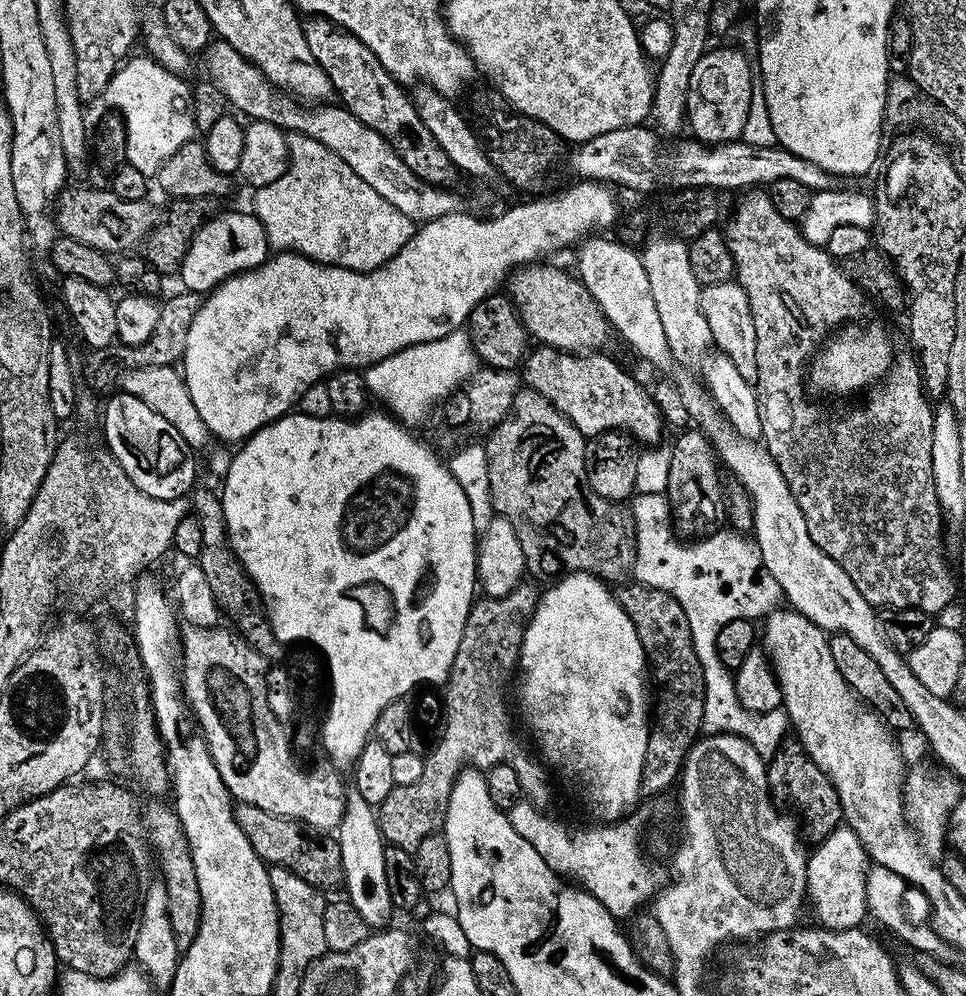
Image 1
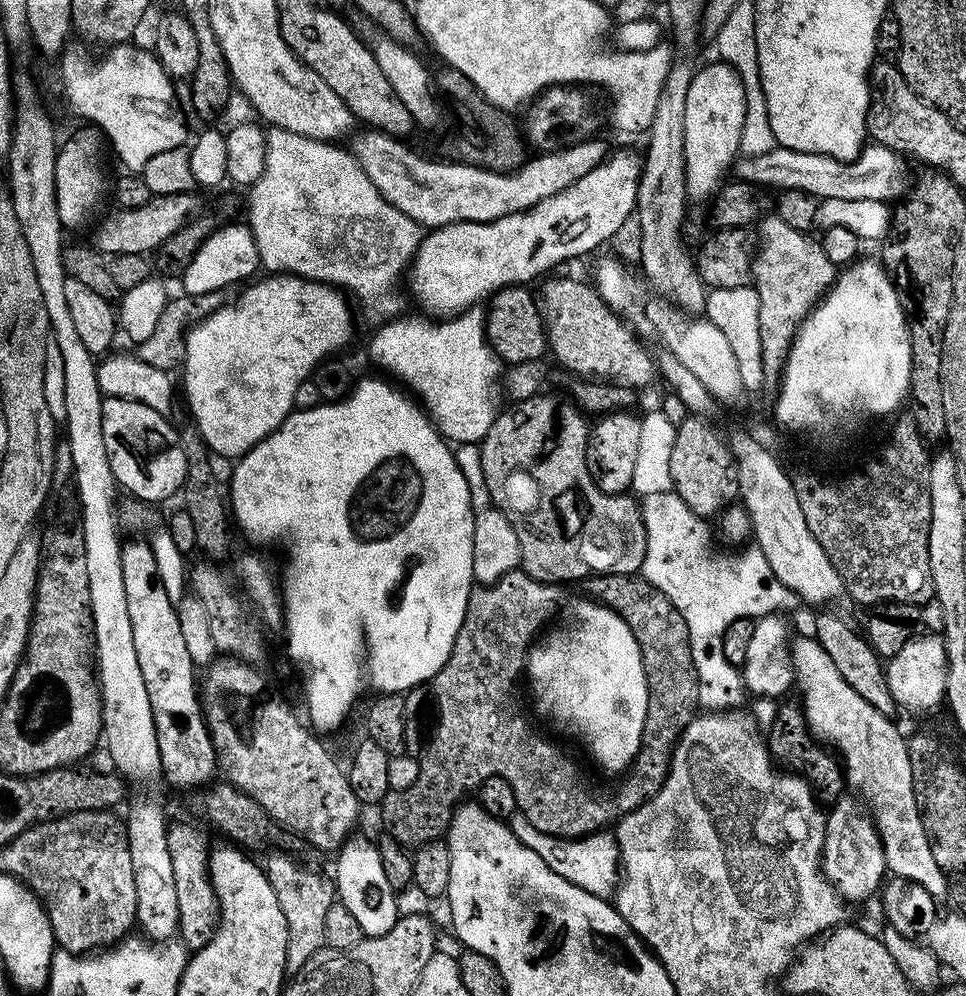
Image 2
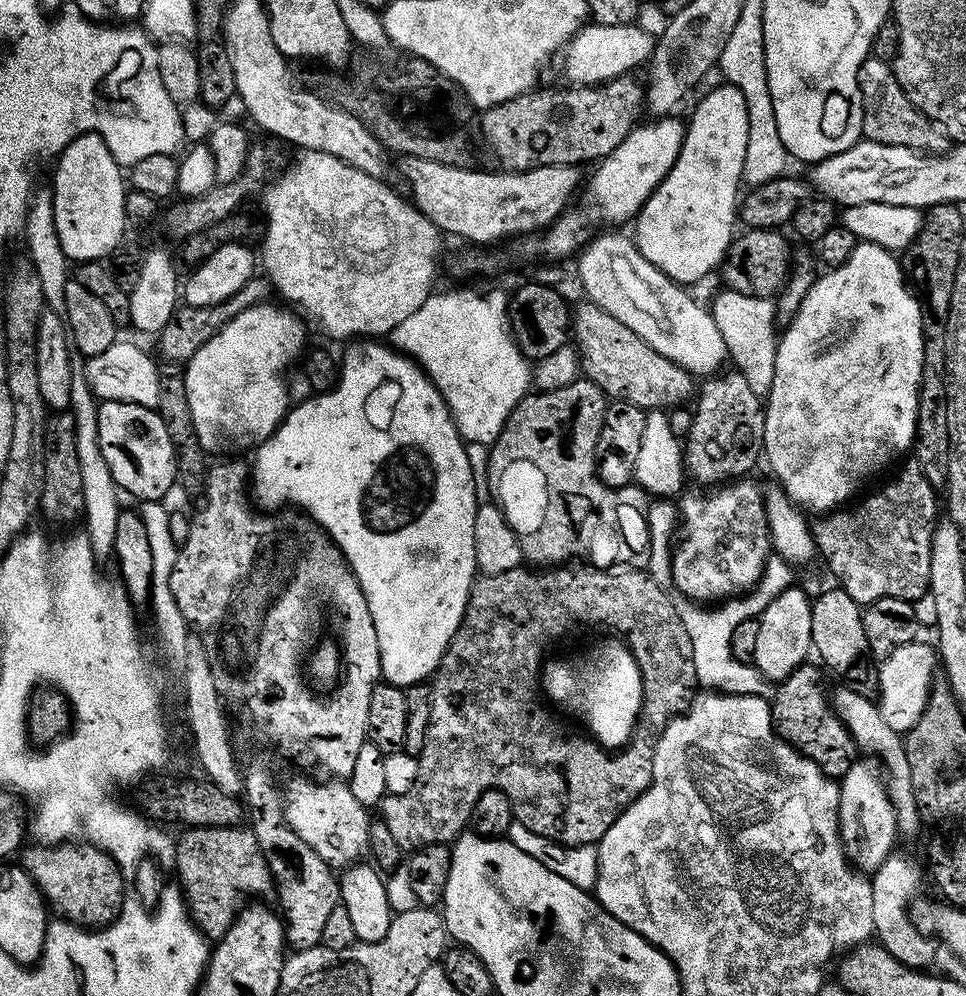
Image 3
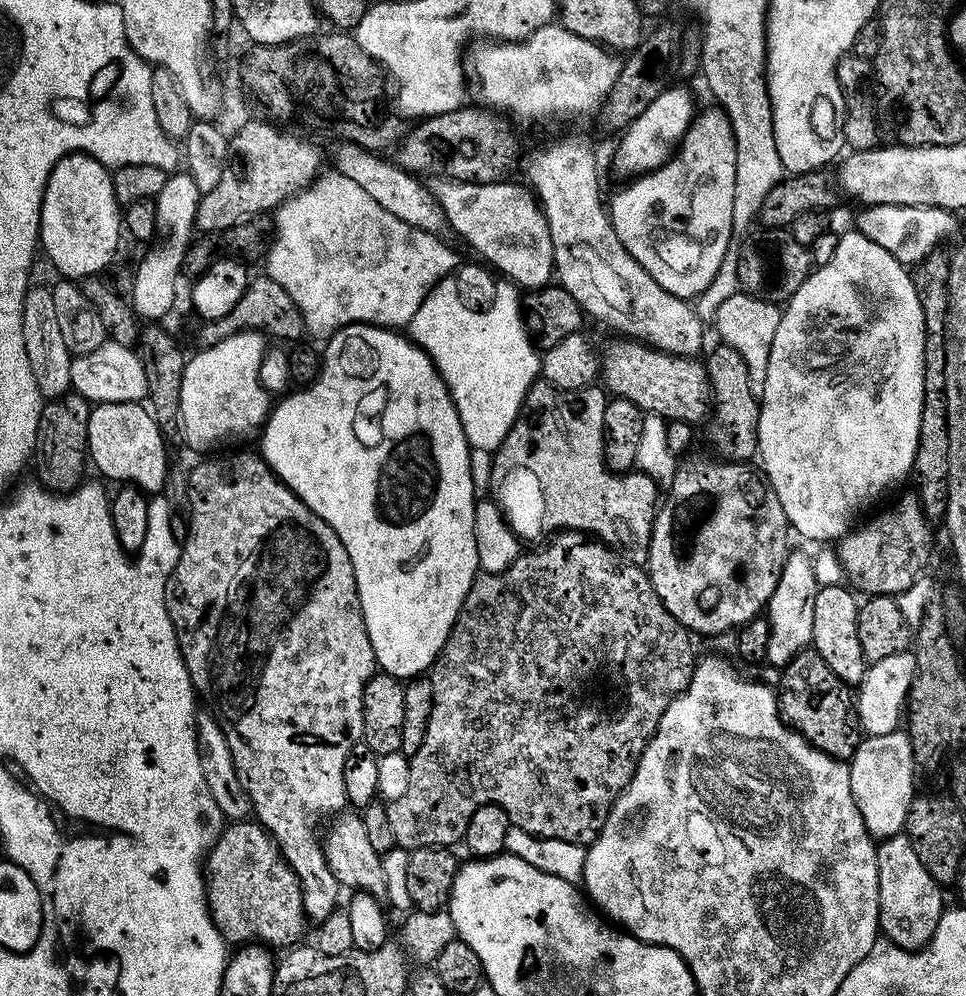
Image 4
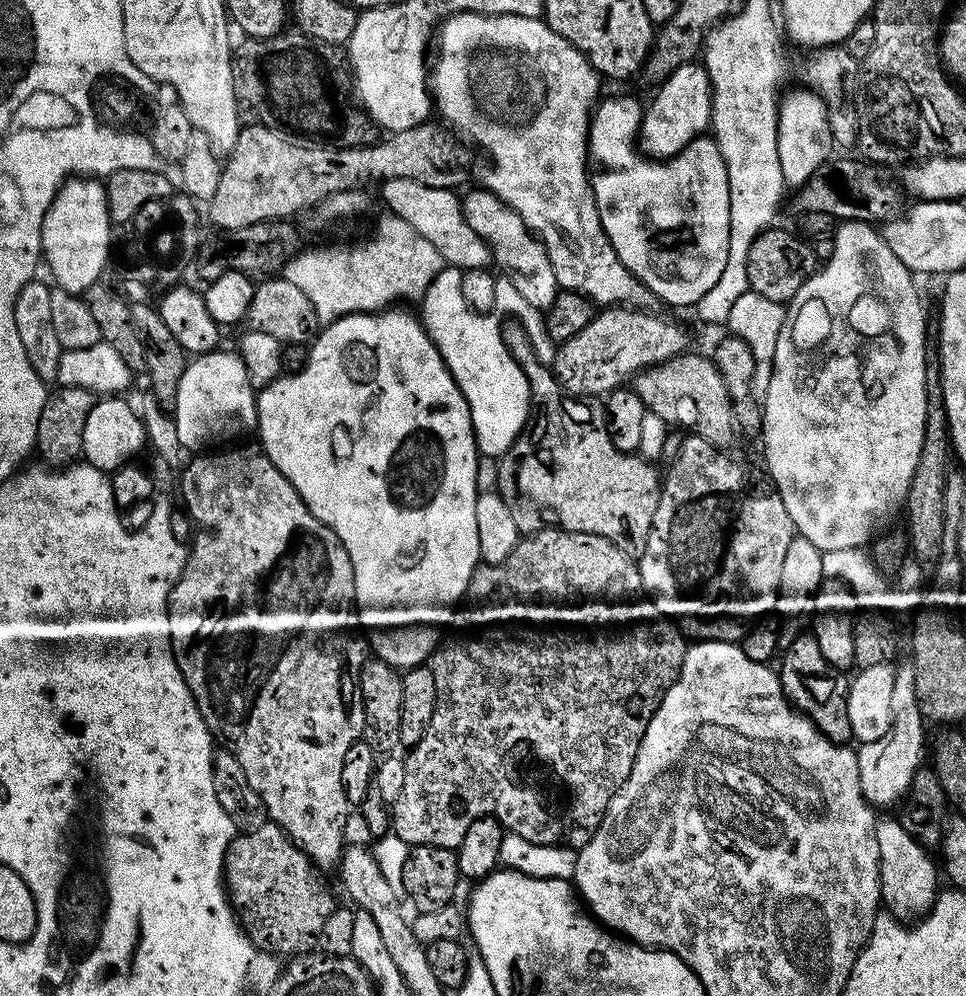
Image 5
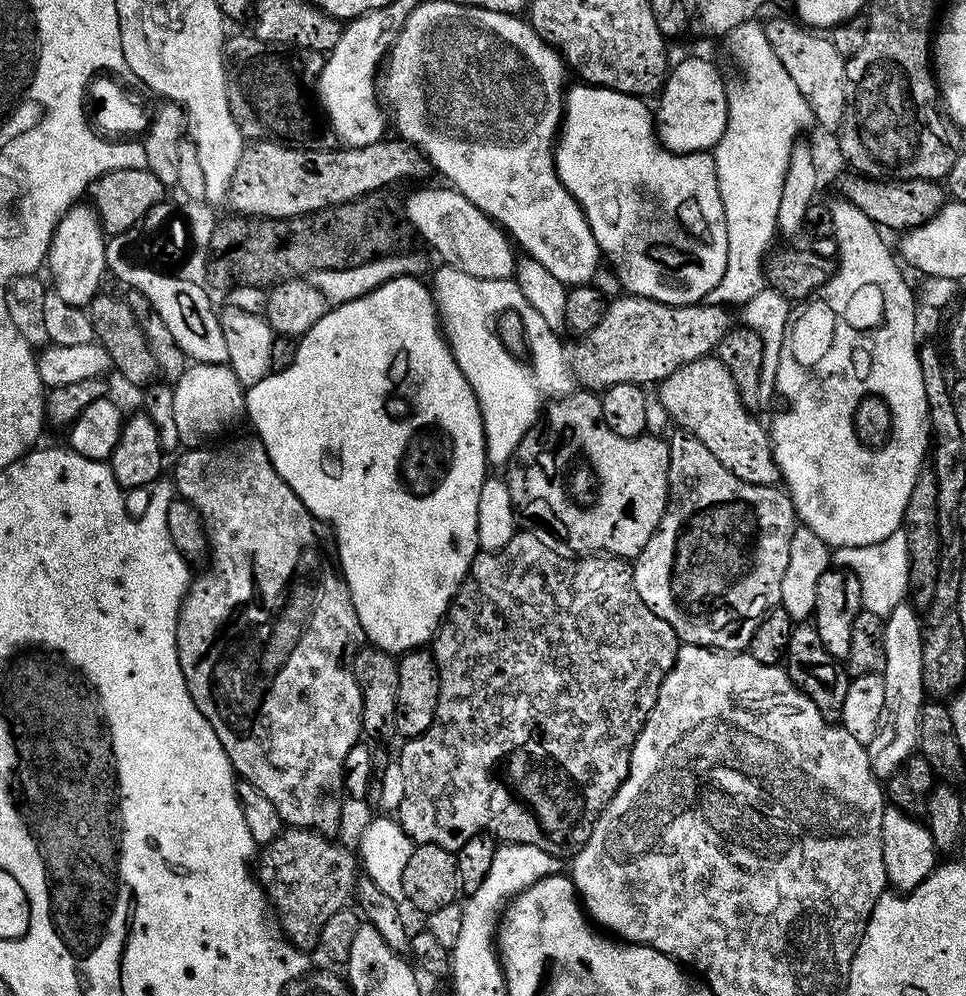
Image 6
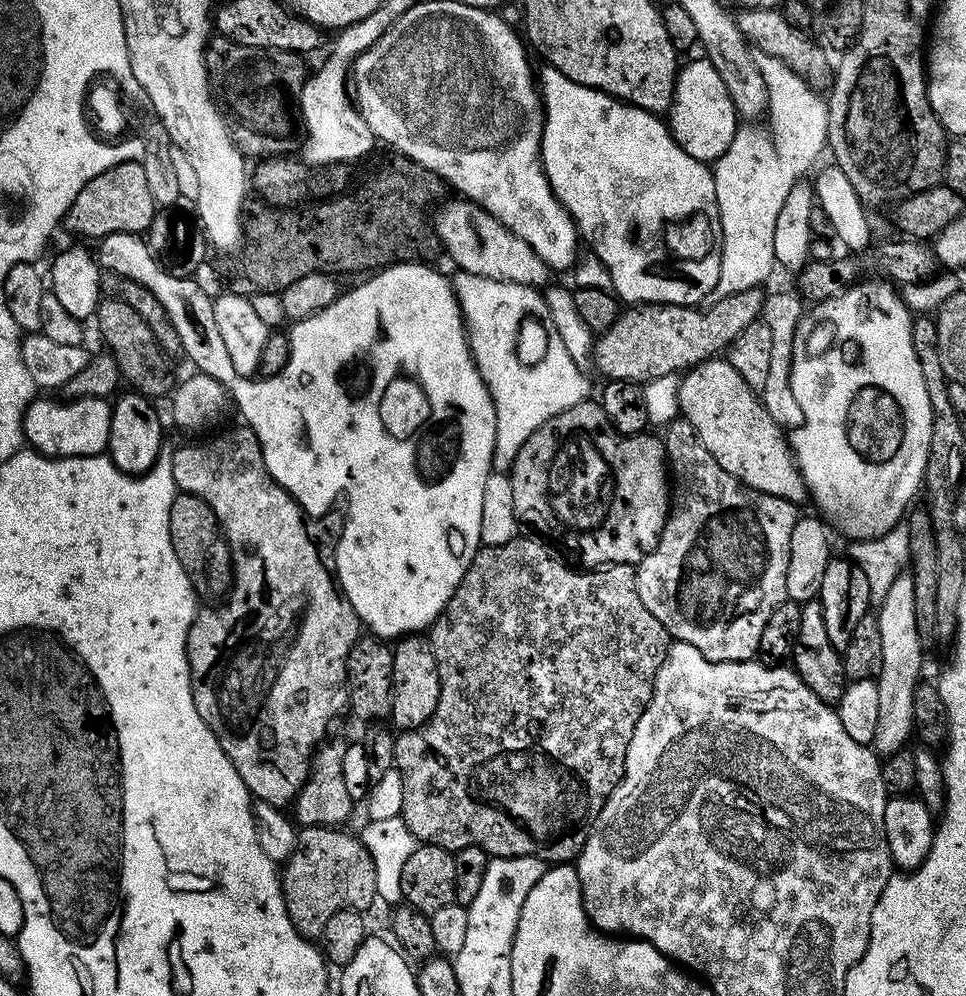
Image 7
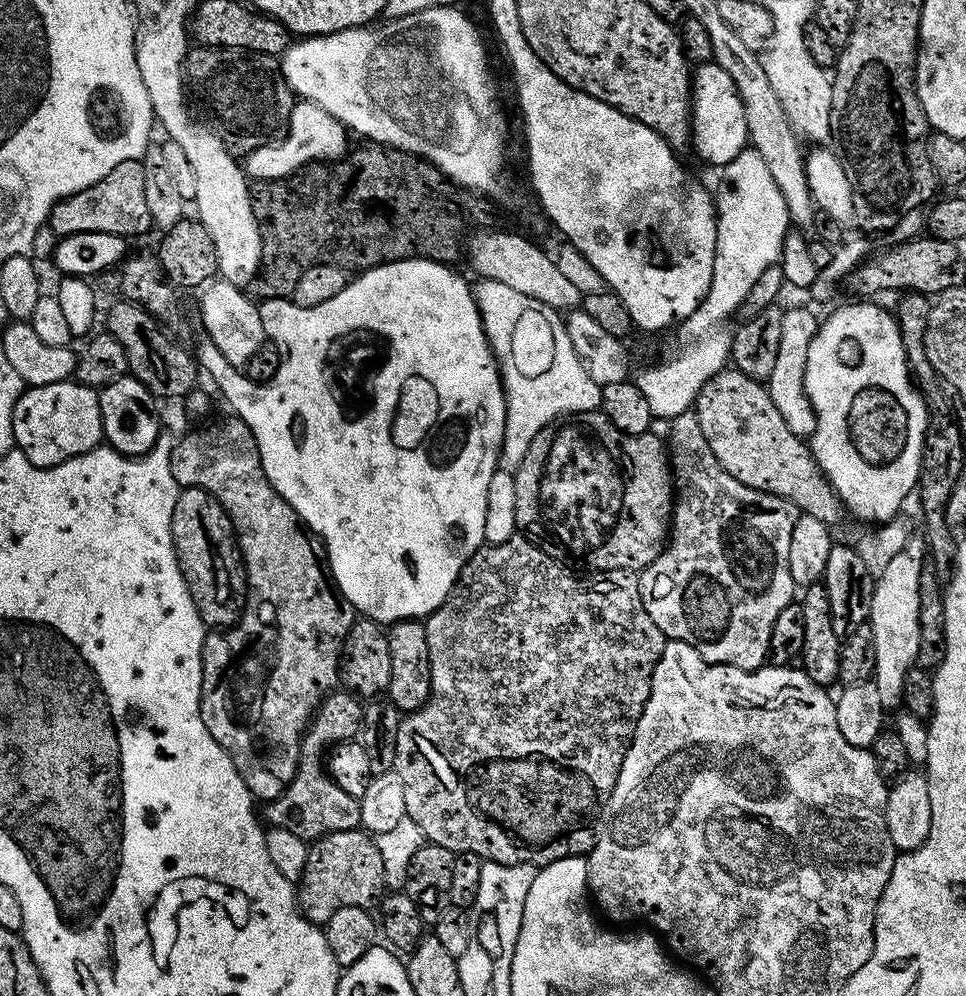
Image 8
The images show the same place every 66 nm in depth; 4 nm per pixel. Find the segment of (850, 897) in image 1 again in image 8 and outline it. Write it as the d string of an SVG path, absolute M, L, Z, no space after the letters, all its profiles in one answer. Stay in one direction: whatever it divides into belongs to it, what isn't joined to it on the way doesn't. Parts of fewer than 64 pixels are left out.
M911 538L894 558L885 562L885 569L875 577L876 589L872 599L870 623L874 630L876 650L876 674L874 682L885 710L899 709L908 672L920 655L920 631L918 630L918 586L926 563L926 544L923 539Z

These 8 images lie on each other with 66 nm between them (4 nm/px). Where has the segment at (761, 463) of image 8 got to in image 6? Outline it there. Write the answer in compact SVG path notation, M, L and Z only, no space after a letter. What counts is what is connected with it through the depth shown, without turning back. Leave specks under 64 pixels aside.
M714 354L702 356L685 365L665 380L659 381L658 402L666 410L669 421L677 429L692 432L742 482L751 484L775 485L780 480L780 470L772 453L772 437L769 429L764 428L752 417L753 413L744 405L738 394L738 386Z

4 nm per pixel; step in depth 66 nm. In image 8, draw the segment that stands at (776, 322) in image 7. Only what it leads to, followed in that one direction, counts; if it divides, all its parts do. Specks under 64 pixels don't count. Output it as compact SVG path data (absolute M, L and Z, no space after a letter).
M792 308L784 312L782 318L782 342L778 342L778 358L774 362L774 374L766 382L770 398L774 398L774 406L778 414L782 414L786 426L794 430L794 434L801 438L811 437L816 429L816 415L812 409L810 398L804 389L804 375L806 374L806 350L818 327L818 316L811 312L813 309Z

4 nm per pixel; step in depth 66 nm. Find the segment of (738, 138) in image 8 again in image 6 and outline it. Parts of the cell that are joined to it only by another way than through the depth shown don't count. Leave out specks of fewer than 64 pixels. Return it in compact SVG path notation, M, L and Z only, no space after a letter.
M688 56L671 65L664 81L664 87L658 93L660 105L654 108L654 123L656 139L672 152L706 152L715 149L717 142L722 138L722 130L726 130L728 117L728 90L726 80L720 77L720 72L708 60L700 56Z

